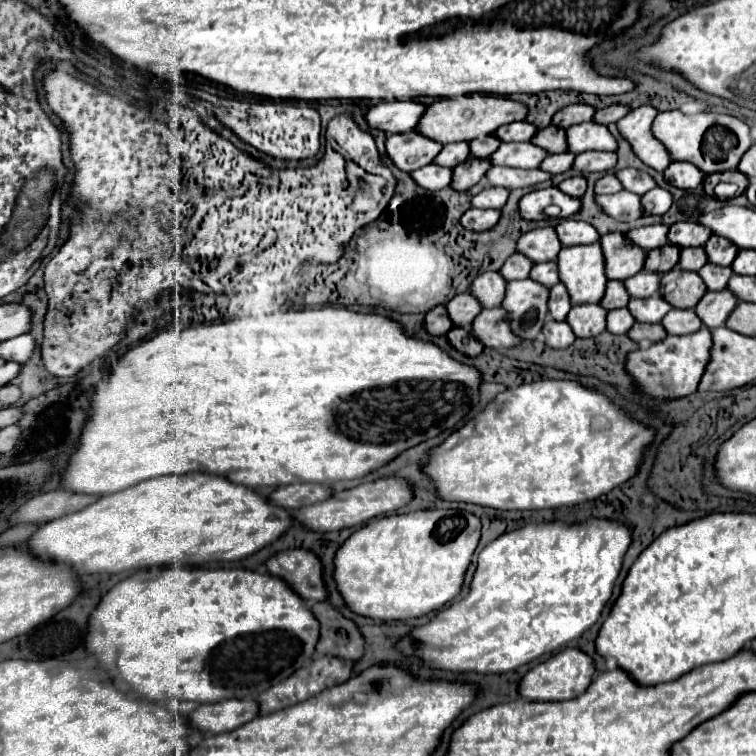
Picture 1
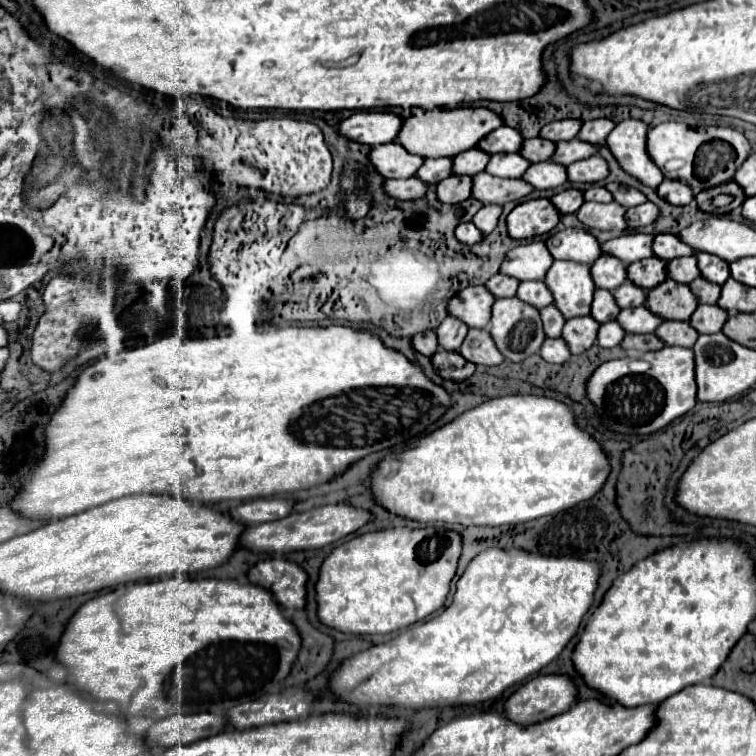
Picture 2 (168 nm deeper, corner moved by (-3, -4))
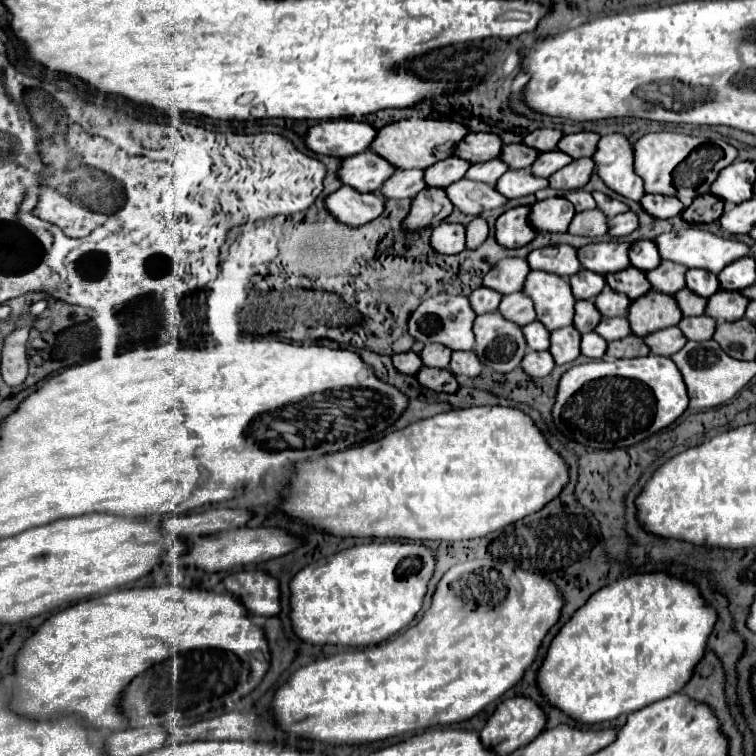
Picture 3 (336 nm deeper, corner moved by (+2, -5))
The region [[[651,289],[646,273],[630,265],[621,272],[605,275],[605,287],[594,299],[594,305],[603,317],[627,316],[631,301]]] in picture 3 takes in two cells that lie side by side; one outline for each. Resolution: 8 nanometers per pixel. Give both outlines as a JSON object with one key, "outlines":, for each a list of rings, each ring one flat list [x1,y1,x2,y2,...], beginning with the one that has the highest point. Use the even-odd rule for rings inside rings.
{"outlines":[[[632,265,624,268,621,272,611,272,605,275,605,285,621,295,628,296,631,301,646,295,652,289,646,273]],[[607,285,594,299,594,305,603,317,627,316,630,304,631,300,628,296,613,291]]]}

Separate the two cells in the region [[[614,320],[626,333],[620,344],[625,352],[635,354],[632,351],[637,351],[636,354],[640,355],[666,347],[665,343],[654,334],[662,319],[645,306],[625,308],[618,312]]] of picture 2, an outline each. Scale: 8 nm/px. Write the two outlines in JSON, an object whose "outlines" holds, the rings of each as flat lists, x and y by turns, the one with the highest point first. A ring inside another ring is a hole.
{"outlines":[[[645,306,625,308,614,320,626,334,654,334,662,323,662,319]],[[625,334,620,344,621,348,629,354,635,354,632,351,637,351,636,354,644,354,645,352,659,351,666,347,661,339,655,334]]]}

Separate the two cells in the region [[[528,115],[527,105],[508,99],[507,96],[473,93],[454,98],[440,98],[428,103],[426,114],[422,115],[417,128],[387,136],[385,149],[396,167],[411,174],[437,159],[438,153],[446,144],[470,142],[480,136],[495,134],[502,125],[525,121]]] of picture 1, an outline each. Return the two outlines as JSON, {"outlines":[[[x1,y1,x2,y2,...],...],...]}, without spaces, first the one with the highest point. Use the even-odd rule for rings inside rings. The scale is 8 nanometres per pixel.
{"outlines":[[[473,93,454,98,440,98,438,101,428,103,426,114,422,115,417,128,426,138,446,146,450,143,470,142,480,136,495,134,502,125,525,121,528,115,528,106,520,101,508,99,507,96]],[[418,128,389,135,385,143,386,152,393,164,410,174,432,163,445,147,443,143,426,138]]]}

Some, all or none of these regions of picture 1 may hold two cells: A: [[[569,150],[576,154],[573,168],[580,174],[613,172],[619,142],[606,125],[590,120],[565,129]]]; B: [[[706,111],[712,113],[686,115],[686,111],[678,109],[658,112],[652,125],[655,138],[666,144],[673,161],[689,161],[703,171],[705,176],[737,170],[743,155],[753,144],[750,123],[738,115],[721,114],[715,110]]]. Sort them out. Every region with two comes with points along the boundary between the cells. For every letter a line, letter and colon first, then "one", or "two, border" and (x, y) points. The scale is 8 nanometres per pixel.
A: two, border (614, 152), (591, 149), (576, 154)
B: one

